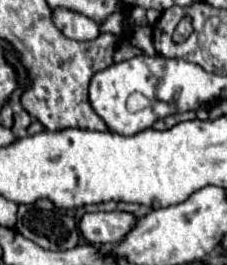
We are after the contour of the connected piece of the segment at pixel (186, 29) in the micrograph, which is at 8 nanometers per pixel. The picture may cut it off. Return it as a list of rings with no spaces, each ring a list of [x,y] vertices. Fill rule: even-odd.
[[[183,16],[175,34],[173,34],[173,40],[175,42],[183,42],[185,38],[189,38],[193,34],[193,26],[191,26],[191,16]]]

